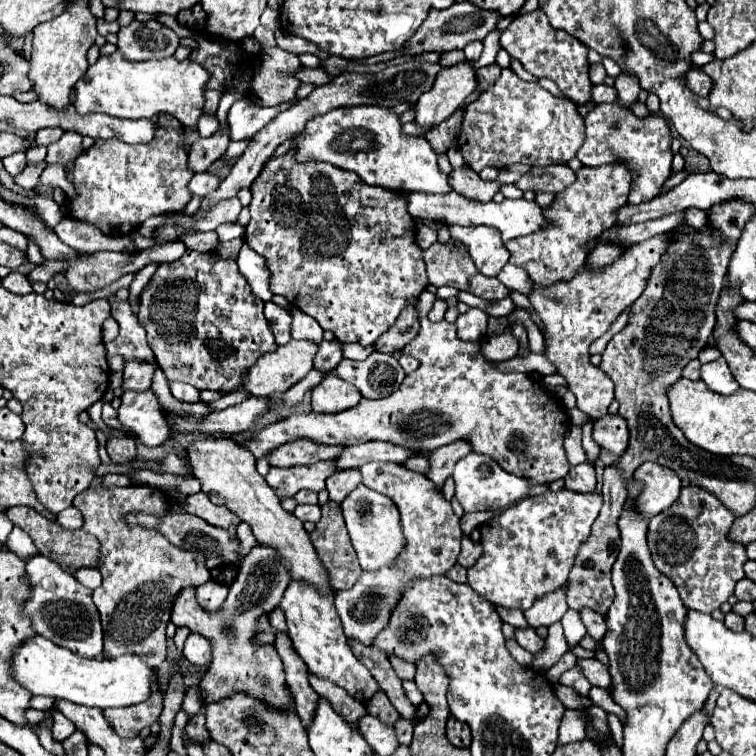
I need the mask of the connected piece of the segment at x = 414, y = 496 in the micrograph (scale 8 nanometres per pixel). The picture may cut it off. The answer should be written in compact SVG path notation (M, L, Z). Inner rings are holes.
M369 462L359 470L367 488L389 496L397 504L401 512L401 524L405 528L403 534L407 538L407 548L401 552L397 566L381 568L377 572L363 572L353 588L339 590L335 596L335 608L343 622L345 636L355 638L363 644L371 644L371 640L387 626L389 612L401 598L403 588L413 578L445 574L457 562L463 532L459 526L459 516L451 508L451 502L445 500L441 488L437 488L425 474L413 472L397 462Z

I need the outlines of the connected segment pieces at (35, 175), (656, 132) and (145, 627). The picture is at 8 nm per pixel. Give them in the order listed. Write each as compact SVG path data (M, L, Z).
M41 162L39 166L27 166L19 176L15 176L15 184L25 190L35 188L39 184L39 176L41 176L43 168L45 168L45 162Z
M597 104L585 116L586 138L577 152L577 158L585 166L599 166L607 162L623 160L623 164L633 174L633 186L629 192L629 204L641 204L655 198L663 182L671 176L671 142L673 134L663 118L637 118L633 112L621 108L619 104Z
M95 478L93 484L75 496L73 506L83 514L85 524L83 530L93 534L99 540L101 552L99 552L99 572L103 574L103 584L93 590L93 602L101 614L101 626L105 634L105 658L117 658L121 654L141 656L149 666L159 668L165 660L165 624L171 618L171 606L177 592L185 586L199 586L209 580L209 570L205 568L205 556L185 552L175 548L161 532L149 530L149 528L137 528L127 526L123 522L123 516L127 512L151 512L151 514L165 514L167 510L179 510L175 504L165 502L169 496L151 486L133 484L135 488L103 488L101 480Z

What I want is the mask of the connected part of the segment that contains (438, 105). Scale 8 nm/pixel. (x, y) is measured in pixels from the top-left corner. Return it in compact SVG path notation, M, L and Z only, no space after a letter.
M463 62L451 68L443 68L429 92L425 92L415 104L415 124L425 132L445 122L477 88L473 62Z

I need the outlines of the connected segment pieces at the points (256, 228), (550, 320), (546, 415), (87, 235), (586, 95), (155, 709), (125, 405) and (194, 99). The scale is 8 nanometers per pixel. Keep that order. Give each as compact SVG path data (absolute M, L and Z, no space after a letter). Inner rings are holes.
M289 150L287 154L283 154L281 158L273 156L261 170L261 174L257 176L257 180L251 184L251 192L253 192L253 202L251 202L251 222L247 226L249 234L245 232L245 242L249 244L249 248L253 248L257 254L267 258L267 268L271 270L271 290L273 294L281 294L287 300L293 300L291 304L299 310L303 310L305 314L309 314L311 318L315 318L319 322L319 326L323 330L331 330L335 334L337 340L341 342L357 342L361 346L369 346L377 340L377 336L381 336L381 332L387 332L389 326L397 320L397 316L407 308L411 298L417 298L429 284L427 280L427 272L425 272L425 262L423 262L423 250L417 246L415 242L415 222L413 218L409 220L409 212L407 212L407 200L403 194L393 192L393 190L385 190L379 186L369 186L365 184L357 174L349 172L349 170L341 170L341 168L333 168L333 164L325 164L325 162L299 162L293 156L293 150ZM327 234L327 244L317 244L317 248L309 248L309 244L313 246L315 240L319 236Z
M653 236L627 248L617 258L617 262L609 264L609 268L601 268L601 272L593 272L593 268L583 264L571 280L559 280L551 286L533 282L537 292L527 296L543 324L543 356L557 368L557 374L567 380L569 390L577 398L577 408L595 420L607 414L607 408L613 400L613 382L605 372L601 372L599 366L589 362L589 344L603 336L619 318L619 314L641 296L645 280L649 278L651 268L659 262L663 252L663 236Z
M425 290L417 300L417 316L421 328L419 334L405 348L401 348L401 354L419 360L419 368L405 377L397 392L379 400L363 398L355 408L337 414L315 414L315 412L291 414L289 418L275 422L261 432L251 434L251 440L245 446L253 452L253 456L261 458L267 452L275 450L277 446L297 438L311 438L319 444L343 444L343 446L353 446L367 440L383 440L411 450L435 450L439 446L465 438L473 444L475 452L491 456L507 472L513 472L517 476L527 476L531 484L543 484L565 478L569 472L569 462L565 456L563 438L569 428L569 418L559 400L557 398L553 400L553 396L545 394L545 390L541 392L539 384L533 384L533 380L525 374L517 372L507 374L497 370L489 360L483 358L479 342L463 342L457 338L455 324L449 324L445 320L431 322L427 314L429 306L433 306L433 300L435 294L429 290Z
M65 216L55 228L55 234L77 252L99 252L99 250L115 250L115 252L133 252L135 244L131 242L129 235L107 236L99 228L93 228L89 222L75 220L71 216Z
M535 10L529 14L517 16L507 30L501 34L501 46L517 60L521 60L523 68L533 76L553 80L563 96L573 100L575 104L591 102L591 80L589 80L589 60L587 60L587 46L581 44L577 38L563 30L555 30L549 24L545 12Z
M155 680L151 685L150 697L142 703L125 706L125 708L107 708L103 716L111 722L113 730L121 738L139 736L145 727L150 727L159 718L163 709L163 695Z
M151 390L123 392L119 422L145 446L161 446L169 438L169 422Z
M115 52L111 56L99 56L99 60L87 68L85 76L75 84L73 106L81 114L101 112L117 118L153 118L159 112L175 116L185 126L197 126L203 114L203 88L209 80L209 72L189 60L177 62L175 58L129 62Z

